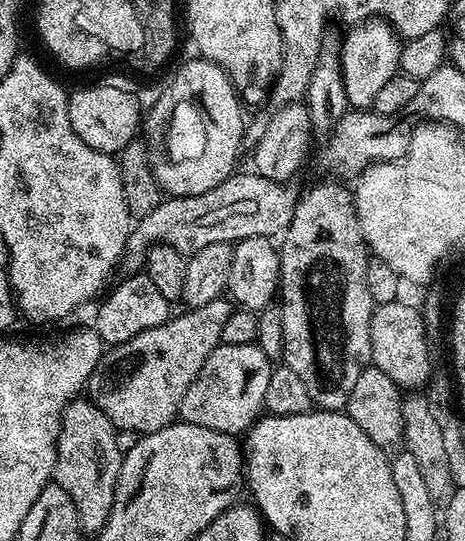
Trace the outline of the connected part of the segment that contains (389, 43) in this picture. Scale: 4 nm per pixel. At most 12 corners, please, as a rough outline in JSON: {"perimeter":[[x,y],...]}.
{"perimeter":[[382,18],[340,44],[346,100],[371,110],[400,68],[402,39]]}

